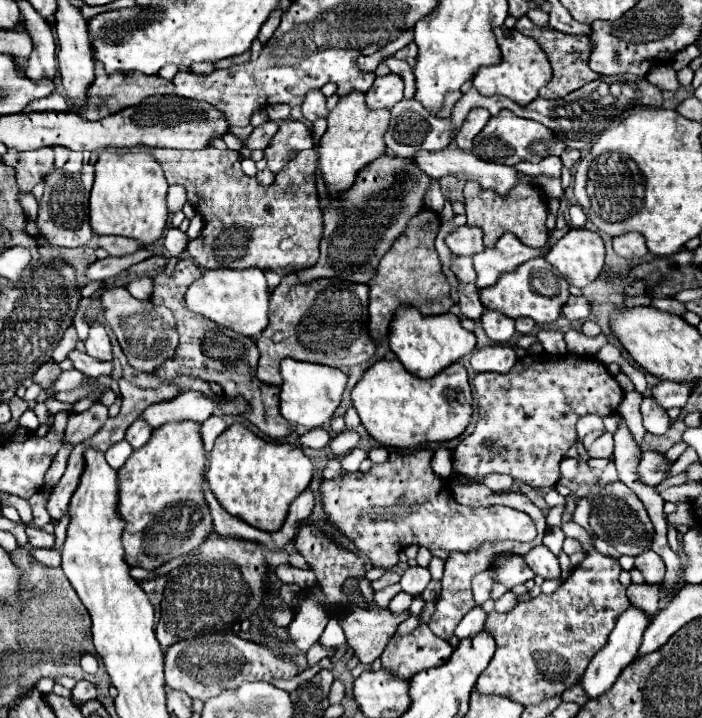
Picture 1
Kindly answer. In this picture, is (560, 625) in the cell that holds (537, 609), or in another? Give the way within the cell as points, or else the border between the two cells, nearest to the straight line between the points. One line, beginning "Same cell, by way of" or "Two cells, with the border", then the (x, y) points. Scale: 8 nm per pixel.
Same cell, by way of (544, 620)

